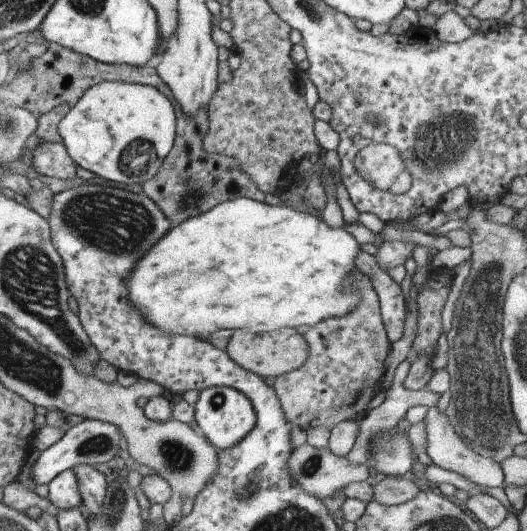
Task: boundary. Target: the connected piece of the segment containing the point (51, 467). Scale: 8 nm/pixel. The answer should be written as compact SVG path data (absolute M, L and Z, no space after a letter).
M84 418L80 423L69 427L64 434L48 447L39 452L37 460L33 463L31 469L31 478L37 485L48 483L54 479L62 470L68 470L76 464L106 463L109 459L118 454L124 453L124 445L119 429L111 423Z

